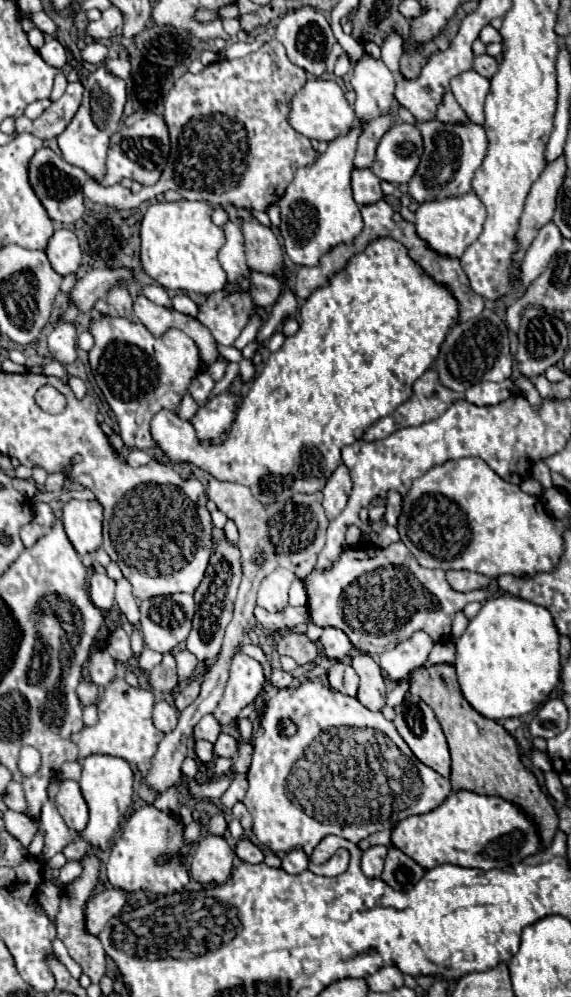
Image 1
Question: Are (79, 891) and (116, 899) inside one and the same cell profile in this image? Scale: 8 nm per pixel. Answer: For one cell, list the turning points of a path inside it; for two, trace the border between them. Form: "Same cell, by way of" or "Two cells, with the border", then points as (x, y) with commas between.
Two cells, with the border (95, 894), (86, 900), (86, 905), (83, 909), (83, 927), (85, 927), (88, 934), (97, 936)

